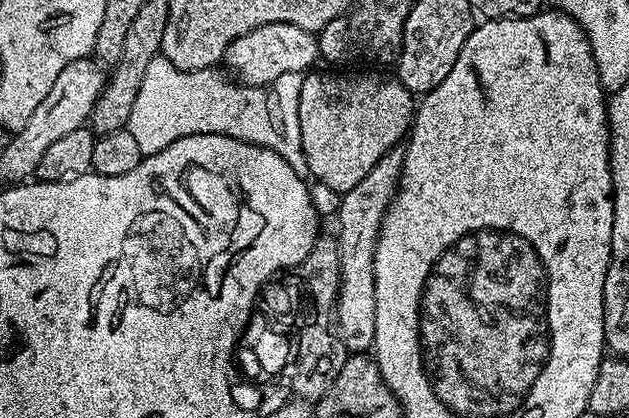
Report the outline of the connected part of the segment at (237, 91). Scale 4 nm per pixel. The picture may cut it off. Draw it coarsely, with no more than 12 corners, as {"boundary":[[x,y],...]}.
{"boundary":[[153,58],[128,131],[142,156],[192,135],[269,148],[301,178],[305,75],[246,87]]}

